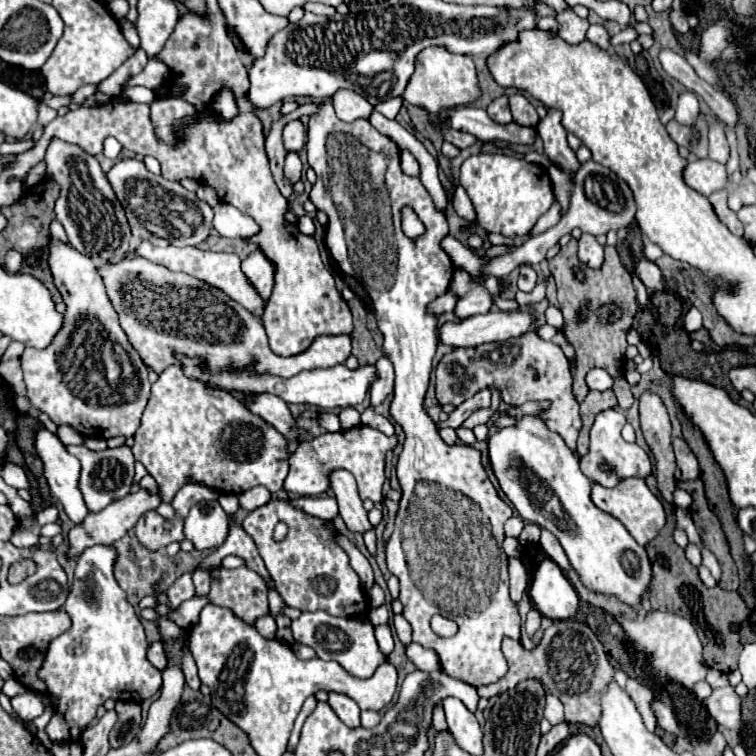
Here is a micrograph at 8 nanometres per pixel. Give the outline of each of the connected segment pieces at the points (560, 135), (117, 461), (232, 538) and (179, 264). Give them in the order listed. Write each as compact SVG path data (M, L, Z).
M548 109L548 115L538 123L538 135L544 141L544 153L550 161L562 165L564 171L578 171L580 163L576 153L566 143L566 129L560 121L562 113L558 109Z
M84 445L68 447L68 453L72 453L80 463L82 463L82 475L80 475L80 491L84 495L86 507L96 513L108 507L112 501L122 499L130 493L132 481L134 481L134 463L136 457L132 455L130 447L122 445L116 449L106 449L106 451L90 451Z
M230 521L230 533L228 539L216 549L212 551L208 557L204 557L196 567L218 567L222 563L224 557L228 555L236 555L240 559L244 559L244 565L252 571L256 571L270 589L276 589L276 585L272 583L272 577L268 575L268 569L264 567L264 561L258 555L258 549L254 545L254 541L244 533L242 527L234 525L234 521Z
M142 241L136 247L140 257L146 257L152 263L160 263L164 267L168 267L170 271L184 271L200 281L206 281L208 285L222 289L232 301L240 303L244 309L248 309L254 317L262 319L262 311L266 307L266 301L260 299L260 293L252 287L252 283L248 283L248 277L242 273L240 269L240 257L236 253L216 253L216 251L202 251L198 247L156 247L148 241Z

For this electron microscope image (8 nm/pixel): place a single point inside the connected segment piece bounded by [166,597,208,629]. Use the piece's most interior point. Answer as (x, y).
(187, 613)

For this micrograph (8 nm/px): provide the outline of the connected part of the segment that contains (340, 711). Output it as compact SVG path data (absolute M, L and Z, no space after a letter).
M328 693L328 705L348 727L360 727L360 707L348 695Z

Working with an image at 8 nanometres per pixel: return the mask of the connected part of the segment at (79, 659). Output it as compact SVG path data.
M114 545L84 549L74 571L72 593L64 607L72 619L72 627L50 641L46 661L38 673L48 685L48 695L58 699L58 709L46 725L46 735L52 741L76 743L86 725L96 717L98 705L106 699L142 703L156 695L162 685L162 673L146 659L150 645L140 617L114 579L114 563Z

